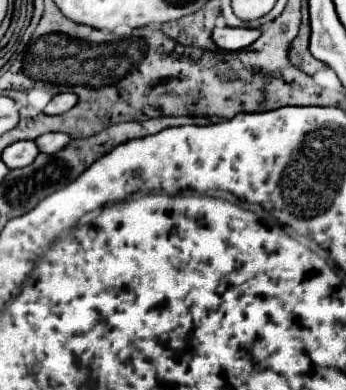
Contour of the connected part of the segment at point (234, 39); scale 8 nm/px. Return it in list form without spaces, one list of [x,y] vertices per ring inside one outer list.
[[[215,27],[211,33],[213,43],[223,51],[241,51],[249,47],[261,33],[257,29],[243,27]]]

